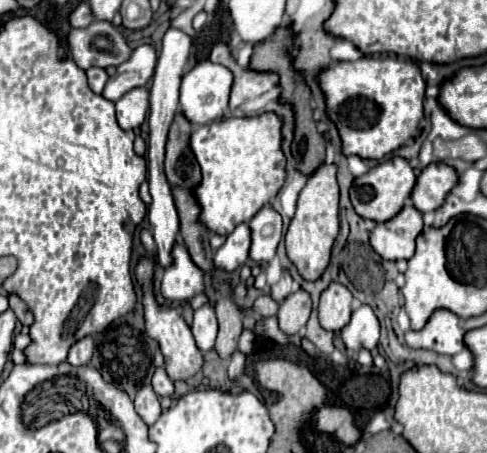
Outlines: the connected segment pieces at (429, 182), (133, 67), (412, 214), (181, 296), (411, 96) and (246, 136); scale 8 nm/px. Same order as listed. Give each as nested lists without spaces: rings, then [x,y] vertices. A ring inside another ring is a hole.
[[[431,163],[419,173],[411,199],[421,213],[435,211],[441,207],[441,203],[457,183],[459,175],[451,165]]]
[[[149,43],[139,45],[133,51],[131,59],[127,63],[123,63],[121,67],[117,67],[117,73],[105,85],[103,97],[109,101],[117,101],[127,91],[131,91],[135,87],[145,87],[155,73],[155,65],[157,65],[155,47]]]
[[[405,203],[397,217],[379,223],[377,229],[371,231],[371,247],[389,261],[411,259],[415,255],[415,241],[423,233],[423,227],[423,215],[413,203]]]
[[[177,241],[171,249],[171,265],[165,267],[161,279],[161,295],[171,301],[187,301],[203,289],[203,271],[191,261],[183,241]]]
[[[392,54],[364,55],[359,61],[333,63],[319,79],[327,97],[327,113],[339,129],[345,155],[383,159],[409,139],[419,137],[427,83],[415,61]]]
[[[261,113],[255,117],[229,117],[193,129],[191,147],[203,171],[203,181],[195,195],[201,205],[201,223],[211,231],[229,235],[237,225],[253,219],[279,193],[287,179],[281,127],[283,121],[279,115]]]

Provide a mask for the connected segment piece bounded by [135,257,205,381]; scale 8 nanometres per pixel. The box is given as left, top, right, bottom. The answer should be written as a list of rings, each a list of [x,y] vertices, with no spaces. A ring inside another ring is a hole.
[[[149,257],[141,259],[139,265],[135,267],[135,273],[137,273],[137,279],[139,283],[143,285],[145,289],[145,297],[143,297],[143,305],[145,305],[145,329],[147,329],[147,335],[157,339],[159,345],[161,345],[161,351],[163,351],[163,357],[165,357],[165,371],[167,375],[173,379],[173,381],[187,381],[191,379],[205,363],[205,357],[201,353],[201,349],[197,347],[193,335],[191,335],[191,329],[189,325],[185,323],[185,319],[181,317],[179,309],[171,309],[171,307],[159,307],[155,303],[155,297],[153,297],[153,291],[151,291],[151,279],[153,279],[153,261]]]

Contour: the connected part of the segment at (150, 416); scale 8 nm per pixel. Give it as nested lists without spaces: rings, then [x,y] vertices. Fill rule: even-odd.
[[[143,385],[139,387],[137,395],[135,395],[135,411],[141,415],[141,419],[147,425],[153,425],[159,415],[161,415],[161,405],[159,405],[159,397],[155,395],[151,385]]]

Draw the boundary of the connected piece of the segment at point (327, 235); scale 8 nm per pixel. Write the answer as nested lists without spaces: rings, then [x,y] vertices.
[[[321,165],[317,171],[313,171],[299,193],[297,201],[297,211],[289,223],[287,235],[285,235],[285,245],[287,245],[287,255],[299,269],[301,277],[313,281],[317,279],[331,255],[331,245],[339,233],[339,185],[337,185],[337,165]]]

